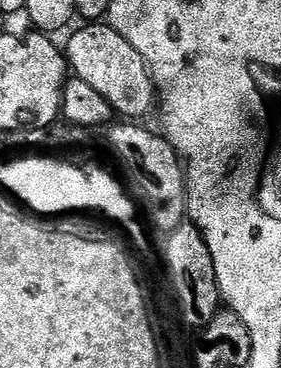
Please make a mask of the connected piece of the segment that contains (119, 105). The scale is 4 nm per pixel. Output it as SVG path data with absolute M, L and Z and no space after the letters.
M89 23L82 31L71 34L67 38L66 60L69 70L82 79L82 83L90 83L94 91L112 109L113 114L124 119L144 119L154 109L154 86L152 76L148 74L148 64L130 47L127 39L107 23Z

